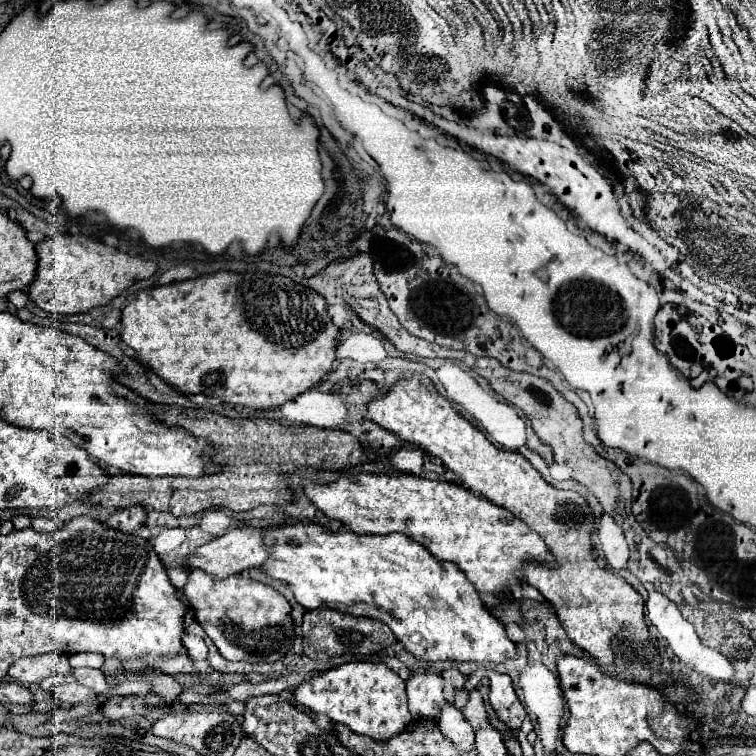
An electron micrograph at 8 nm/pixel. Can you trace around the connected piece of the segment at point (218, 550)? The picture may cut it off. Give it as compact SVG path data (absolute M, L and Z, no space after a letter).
M231 528L223 536L207 542L205 546L199 546L195 554L187 554L183 566L187 572L191 570L203 570L207 574L213 574L215 578L223 580L233 574L241 574L243 570L257 568L267 560L267 548L263 544L263 532L261 528Z

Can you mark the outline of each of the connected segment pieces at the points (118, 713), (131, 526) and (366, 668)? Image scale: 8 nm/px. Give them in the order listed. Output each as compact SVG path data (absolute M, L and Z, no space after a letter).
M113 696L101 706L101 712L109 720L123 720L123 718L139 716L143 708L145 708L145 700L139 696Z
M129 506L129 508L123 508L121 512L111 514L105 520L105 524L119 532L137 534L137 530L145 524L145 520L147 520L147 510L143 506Z
M347 662L321 672L293 688L293 696L315 714L325 714L333 722L349 726L355 734L373 740L389 740L411 722L405 682L383 662Z

